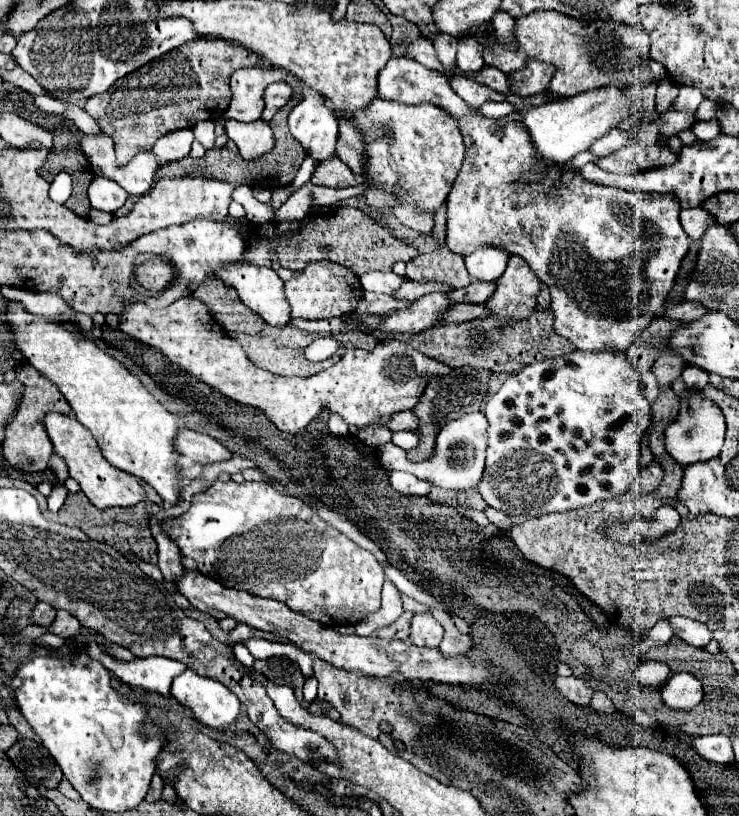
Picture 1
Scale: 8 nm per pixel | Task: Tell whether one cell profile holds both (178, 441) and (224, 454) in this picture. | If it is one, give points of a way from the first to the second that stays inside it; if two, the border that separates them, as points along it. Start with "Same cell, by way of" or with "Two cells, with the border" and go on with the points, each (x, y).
Same cell, by way of (201, 450)

